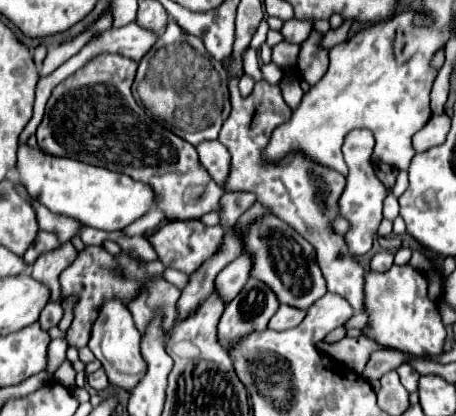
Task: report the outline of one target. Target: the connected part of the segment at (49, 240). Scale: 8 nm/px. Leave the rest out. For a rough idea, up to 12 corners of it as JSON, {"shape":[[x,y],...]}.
{"shape":[[39,230],[23,258],[33,264],[41,252],[59,246],[51,232]]}

